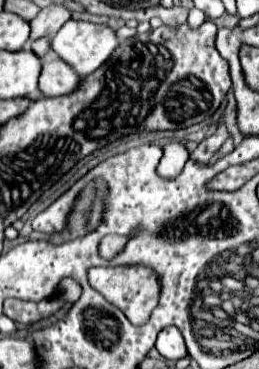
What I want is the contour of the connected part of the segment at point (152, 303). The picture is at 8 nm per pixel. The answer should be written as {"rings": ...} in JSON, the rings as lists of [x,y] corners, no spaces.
{"rings":[[[134,266],[134,268],[92,268],[88,272],[90,286],[98,290],[102,296],[106,296],[108,302],[118,306],[134,326],[142,326],[150,320],[152,310],[158,304],[158,294],[160,294],[160,284],[154,278],[152,270],[144,266]]]}

